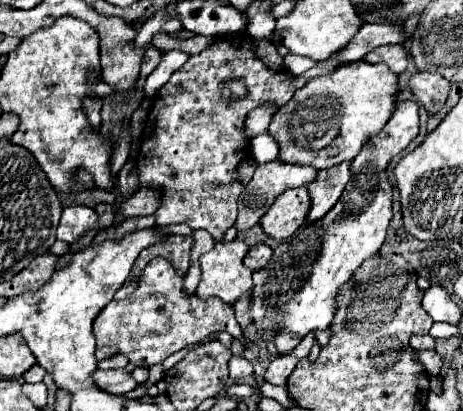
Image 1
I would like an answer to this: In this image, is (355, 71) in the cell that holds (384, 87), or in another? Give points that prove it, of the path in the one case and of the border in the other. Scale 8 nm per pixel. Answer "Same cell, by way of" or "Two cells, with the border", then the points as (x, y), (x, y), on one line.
Same cell, by way of (369, 77)

